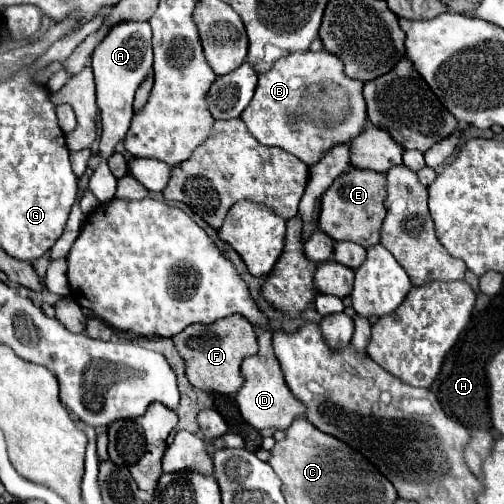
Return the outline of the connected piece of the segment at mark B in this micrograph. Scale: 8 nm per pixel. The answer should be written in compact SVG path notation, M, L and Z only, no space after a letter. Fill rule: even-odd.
M302 51L302 53L292 53L282 59L278 59L272 69L266 73L258 75L258 87L256 93L250 101L250 105L244 109L240 115L242 121L248 125L248 131L262 143L270 147L282 147L284 151L296 155L300 161L304 161L308 167L318 163L334 145L342 145L352 141L366 125L366 103L362 97L362 81L354 81L346 77L342 69L342 61L334 57L334 53L322 51ZM322 81L332 81L340 85L350 101L350 111L346 119L330 129L320 129L308 119L296 119L300 113L300 101L306 93L306 87L312 83L322 83Z

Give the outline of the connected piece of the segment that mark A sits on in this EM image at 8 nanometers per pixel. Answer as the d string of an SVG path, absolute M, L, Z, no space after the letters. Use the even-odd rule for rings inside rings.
M118 23L110 29L108 37L92 53L92 71L96 79L96 99L102 117L102 135L100 135L99 154L102 163L94 169L88 189L102 201L110 201L116 191L116 177L108 166L108 157L114 153L114 145L124 139L130 121L132 121L132 101L136 89L146 81L152 71L152 31L148 23Z

